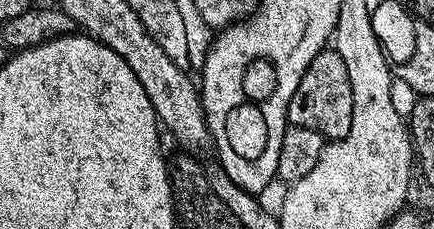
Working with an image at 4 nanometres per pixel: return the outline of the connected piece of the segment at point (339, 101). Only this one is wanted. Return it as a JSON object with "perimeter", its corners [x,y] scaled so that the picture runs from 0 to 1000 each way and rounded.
{"perimeter":[[[749,210],[714,262],[714,297],[696,314],[696,349],[664,459],[664,550],[719,559],[749,611],[793,603],[806,576],[816,437],[806,402],[806,314],[772,210]]]}

